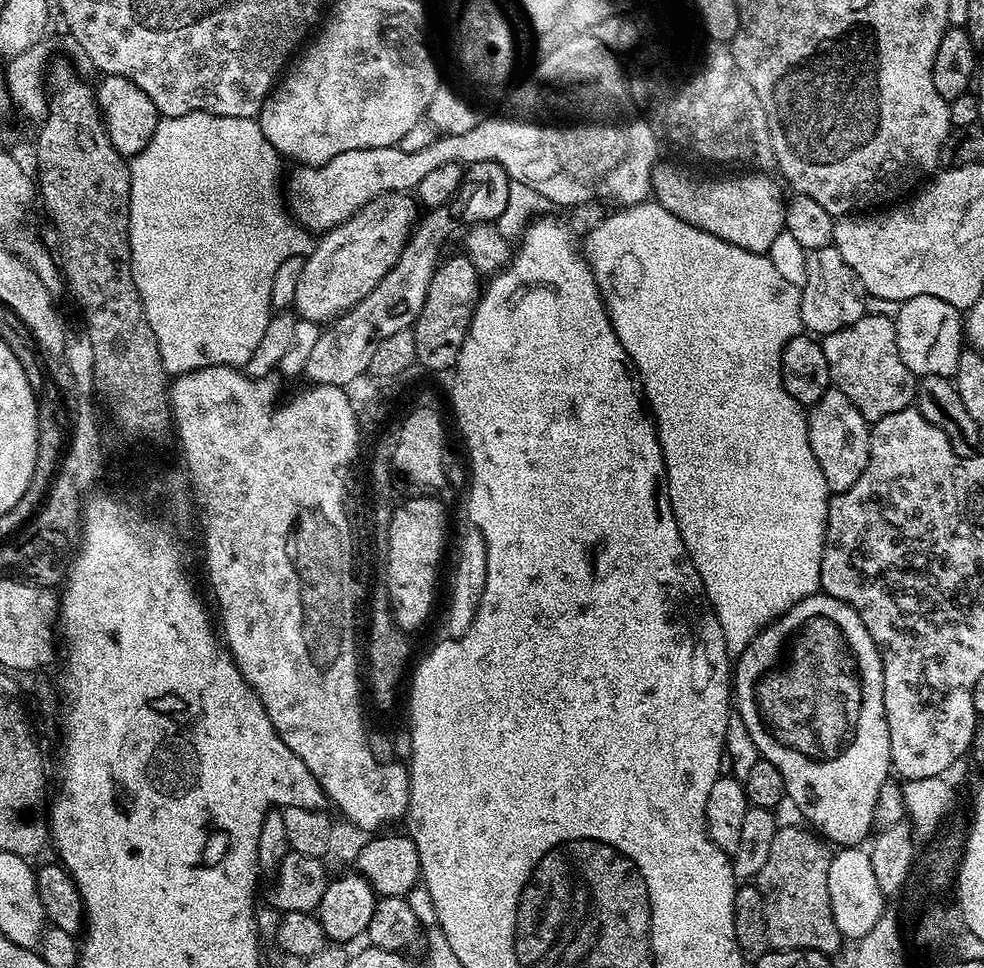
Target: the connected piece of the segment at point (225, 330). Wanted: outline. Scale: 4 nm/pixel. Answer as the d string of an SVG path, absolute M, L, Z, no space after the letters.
M191 112L190 114L182 114L181 116L166 116L160 119L156 124L154 134L150 138L150 142L146 142L146 146L142 151L131 157L130 167L132 170L132 185L130 186L130 250L132 251L132 273L134 274L134 286L138 286L138 294L142 298L142 306L146 310L146 322L150 322L150 330L154 330L154 338L158 338L158 350L162 354L162 366L173 377L182 375L184 372L194 372L209 368L210 366L222 366L225 364L228 368L240 368L244 366L248 359L257 350L258 344L262 341L262 334L266 331L266 326L270 317L273 315L272 299L270 298L270 286L274 286L274 274L278 274L278 266L282 262L286 262L295 256L303 256L305 258L311 254L316 248L316 240L310 238L309 233L296 223L295 219L290 215L289 209L286 207L286 196L282 191L282 176L280 180L280 163L281 157L274 150L274 146L270 146L270 142L262 134L260 129L260 121L256 118L226 118L218 114L210 114L209 112Z

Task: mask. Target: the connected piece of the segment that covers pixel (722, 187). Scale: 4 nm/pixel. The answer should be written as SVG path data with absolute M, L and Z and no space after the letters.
M657 163L652 171L652 196L655 203L666 209L672 216L694 226L700 232L710 234L728 244L738 246L747 252L767 253L768 247L785 231L785 197L780 197L781 185L768 177L768 174L748 174L752 176L732 176L729 180L703 180L700 176L683 176L672 164Z

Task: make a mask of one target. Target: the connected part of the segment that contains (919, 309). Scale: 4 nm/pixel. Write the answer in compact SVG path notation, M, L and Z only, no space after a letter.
M918 294L918 298L903 301L895 318L898 354L912 371L913 377L955 377L960 354L966 344L961 309L942 302L942 298L930 298L930 294Z

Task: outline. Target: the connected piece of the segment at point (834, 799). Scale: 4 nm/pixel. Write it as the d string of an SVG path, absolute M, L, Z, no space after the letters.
M817 594L808 596L802 602L795 604L789 612L782 614L777 620L773 620L771 624L767 624L746 646L746 650L735 657L734 708L741 720L745 722L761 720L764 723L764 732L768 737L764 741L762 739L759 741L759 751L764 754L774 754L776 765L784 779L785 793L790 798L794 798L794 802L798 802L798 810L802 810L805 821L825 841L831 842L833 845L863 845L865 843L863 840L869 839L874 828L872 822L874 808L878 802L878 794L882 790L882 782L886 782L890 778L892 755L890 754L890 738L884 709L884 667L880 661L880 650L876 647L874 638L870 638L870 630L866 630L862 618L858 618L856 611L838 598Z

